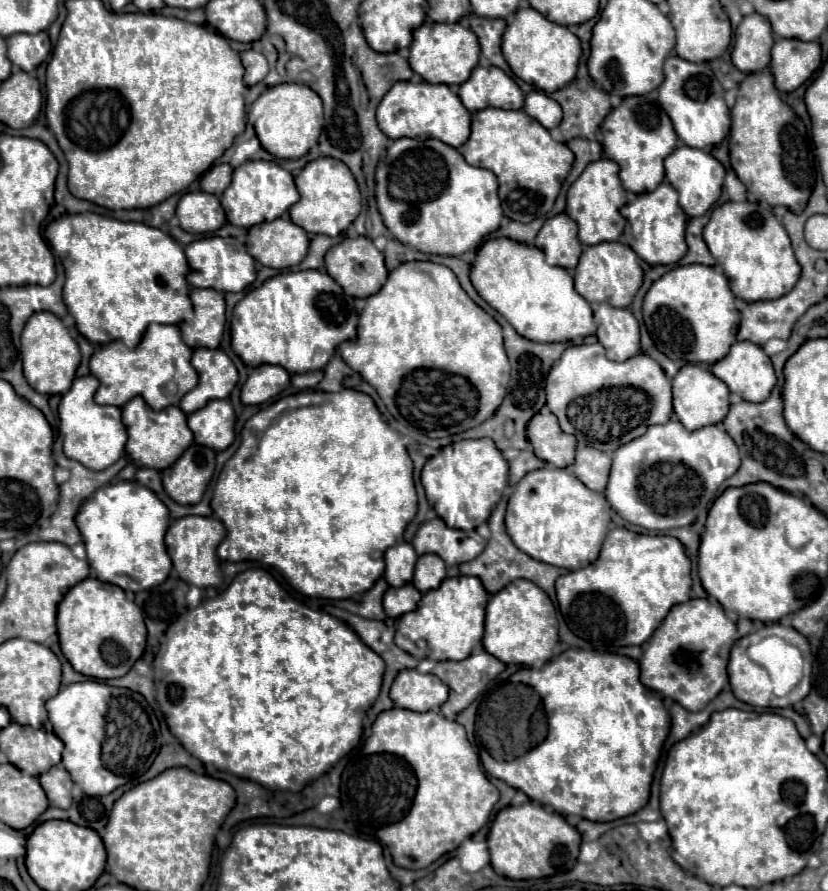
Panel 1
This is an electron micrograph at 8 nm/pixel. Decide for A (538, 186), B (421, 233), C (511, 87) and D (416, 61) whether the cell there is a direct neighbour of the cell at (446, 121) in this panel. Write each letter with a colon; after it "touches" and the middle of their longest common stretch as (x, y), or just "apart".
A: touches (470, 132)
B: touches (426, 139)
C: touches (462, 102)
D: touches (436, 83)

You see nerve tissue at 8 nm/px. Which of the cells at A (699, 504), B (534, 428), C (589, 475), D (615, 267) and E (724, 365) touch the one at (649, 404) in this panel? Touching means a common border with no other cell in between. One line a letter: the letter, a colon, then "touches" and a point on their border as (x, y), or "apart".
A: touches (641, 435)
B: touches (561, 427)
C: touches (596, 448)
D: apart
E: apart

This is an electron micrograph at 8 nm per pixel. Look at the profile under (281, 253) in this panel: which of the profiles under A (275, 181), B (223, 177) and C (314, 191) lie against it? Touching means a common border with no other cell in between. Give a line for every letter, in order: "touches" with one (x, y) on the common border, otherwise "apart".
A: touches (265, 221)
B: apart
C: touches (299, 226)

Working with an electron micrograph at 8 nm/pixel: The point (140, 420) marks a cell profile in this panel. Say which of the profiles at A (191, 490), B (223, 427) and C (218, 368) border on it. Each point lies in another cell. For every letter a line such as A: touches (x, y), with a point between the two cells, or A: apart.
A: touches (179, 457)
B: touches (190, 429)
C: touches (182, 410)

